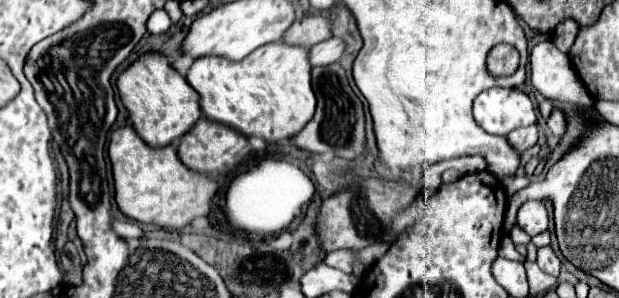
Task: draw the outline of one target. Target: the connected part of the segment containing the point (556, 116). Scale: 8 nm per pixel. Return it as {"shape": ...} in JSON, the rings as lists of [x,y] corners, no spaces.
{"shape":[[[553,108],[549,120],[547,120],[547,126],[551,128],[553,134],[557,134],[559,138],[565,134],[567,130],[567,120],[565,120],[565,112],[561,108]]]}

